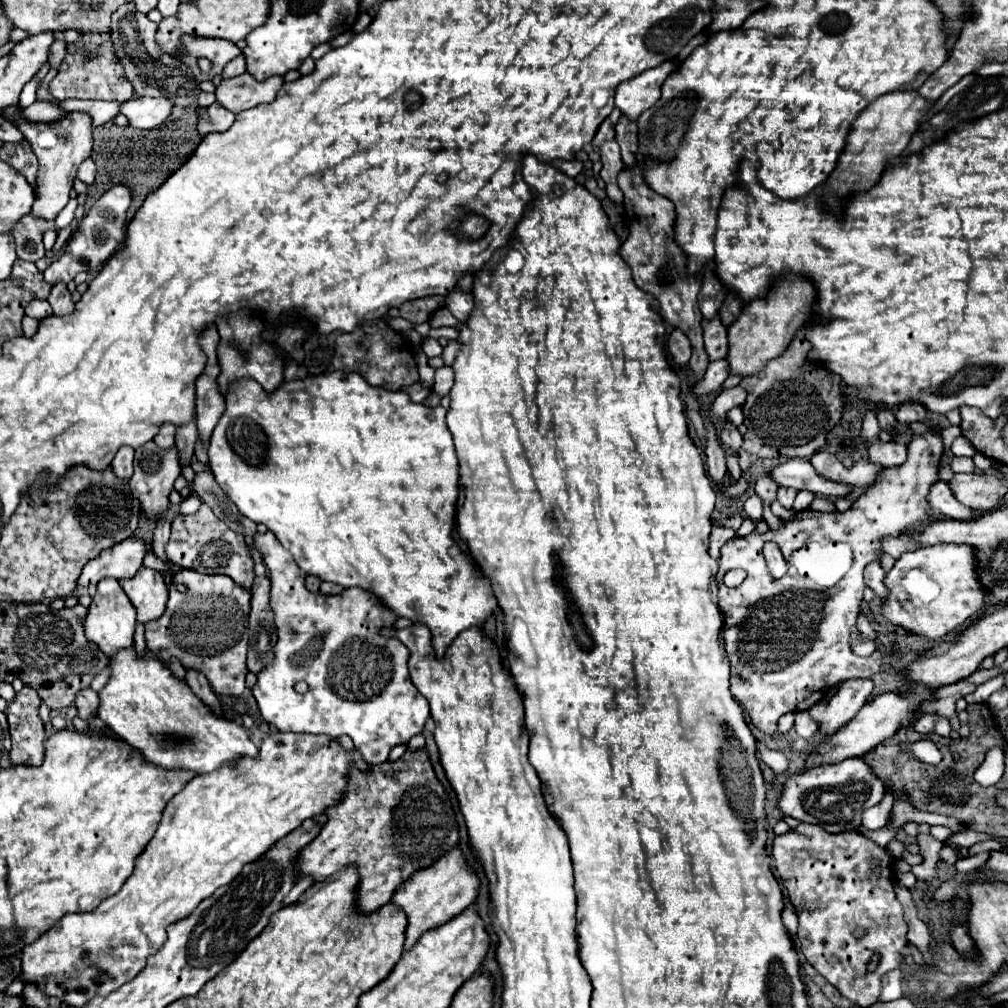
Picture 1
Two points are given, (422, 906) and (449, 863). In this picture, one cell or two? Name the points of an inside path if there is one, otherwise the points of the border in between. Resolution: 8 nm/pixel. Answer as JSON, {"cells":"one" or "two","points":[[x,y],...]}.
{"cells":"one","points":[[432,884]]}

